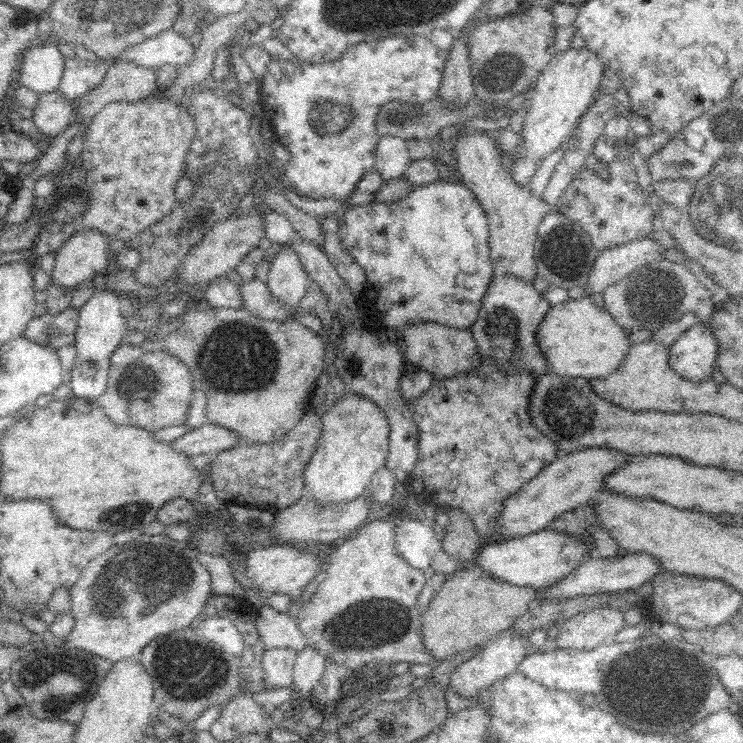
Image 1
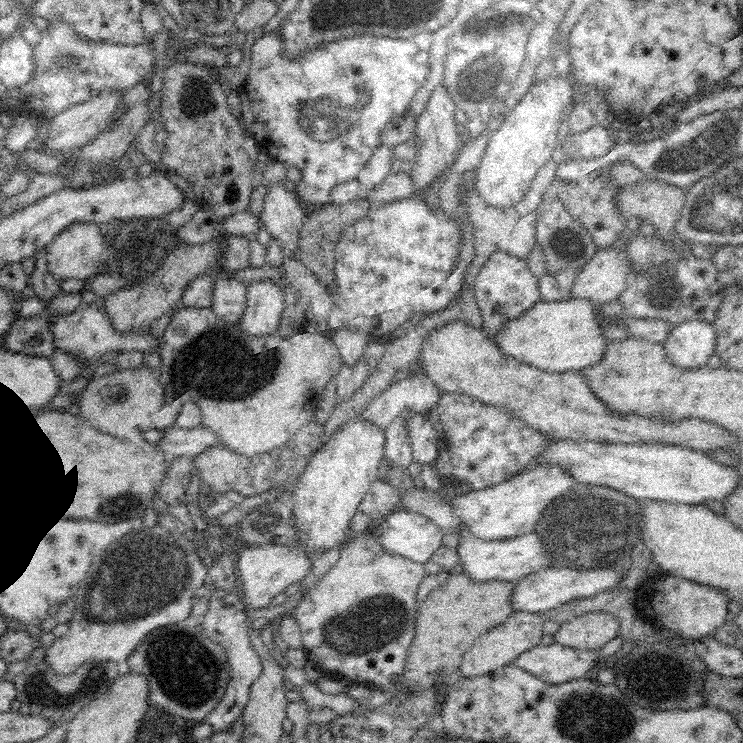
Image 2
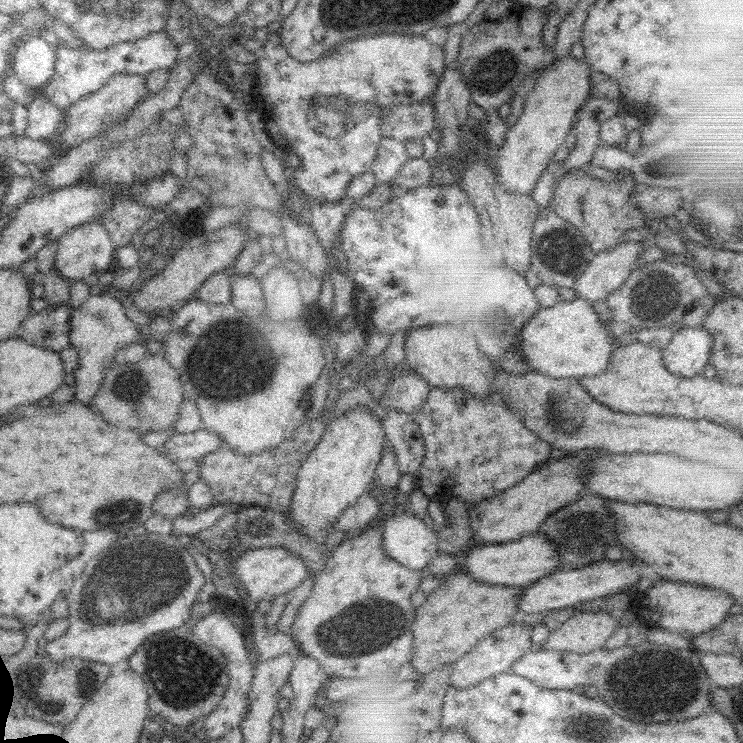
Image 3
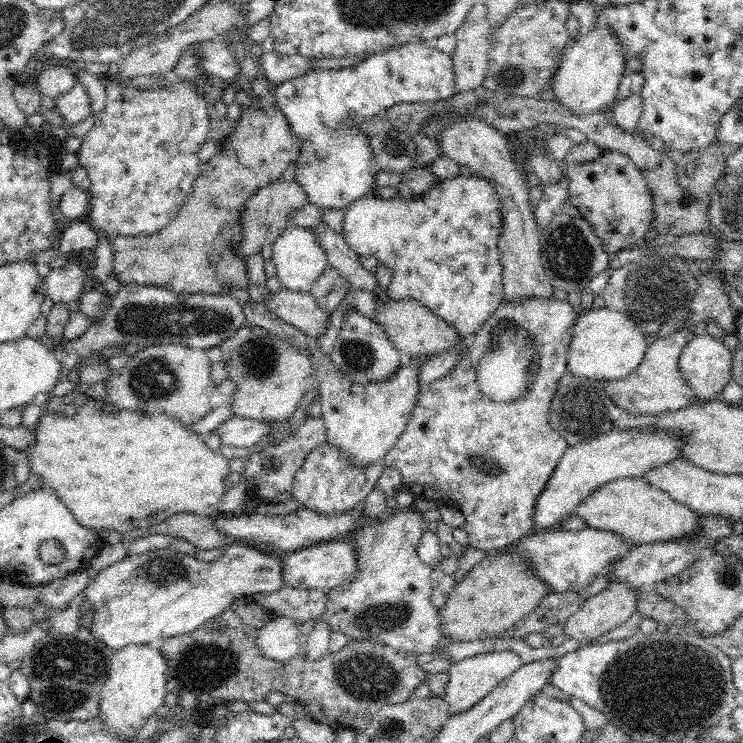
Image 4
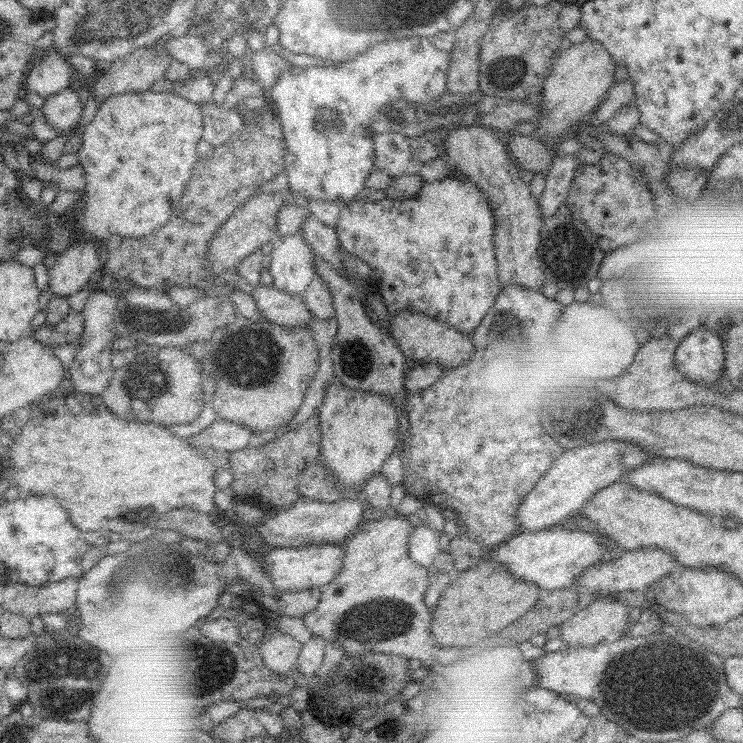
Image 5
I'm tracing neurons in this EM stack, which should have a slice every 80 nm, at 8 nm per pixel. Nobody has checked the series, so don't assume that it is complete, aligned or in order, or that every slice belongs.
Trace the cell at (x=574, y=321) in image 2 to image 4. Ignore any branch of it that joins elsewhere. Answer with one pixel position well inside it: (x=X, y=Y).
(x=606, y=345)

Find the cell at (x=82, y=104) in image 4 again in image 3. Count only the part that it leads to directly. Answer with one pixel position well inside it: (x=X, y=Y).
(x=44, y=118)

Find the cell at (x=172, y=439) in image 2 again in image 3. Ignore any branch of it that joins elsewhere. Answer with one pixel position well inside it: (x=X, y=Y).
(x=191, y=446)

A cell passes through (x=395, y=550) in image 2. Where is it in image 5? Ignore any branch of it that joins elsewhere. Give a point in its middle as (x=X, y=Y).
(x=425, y=545)

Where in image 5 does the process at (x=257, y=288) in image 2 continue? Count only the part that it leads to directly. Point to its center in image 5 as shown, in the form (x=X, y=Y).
(x=292, y=269)

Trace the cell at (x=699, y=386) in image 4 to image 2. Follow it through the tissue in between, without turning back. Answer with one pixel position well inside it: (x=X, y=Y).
(x=691, y=345)

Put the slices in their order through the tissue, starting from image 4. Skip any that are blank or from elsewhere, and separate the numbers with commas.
4, 5, 1, 3, 2

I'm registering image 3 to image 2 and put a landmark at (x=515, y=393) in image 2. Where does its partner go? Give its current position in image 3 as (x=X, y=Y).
(x=505, y=399)

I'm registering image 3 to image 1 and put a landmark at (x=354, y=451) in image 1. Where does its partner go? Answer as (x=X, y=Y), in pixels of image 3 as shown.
(x=354, y=451)

